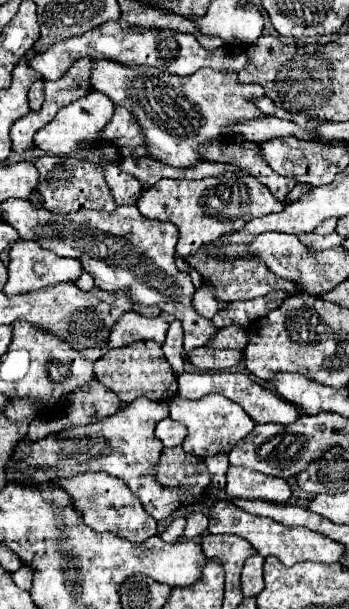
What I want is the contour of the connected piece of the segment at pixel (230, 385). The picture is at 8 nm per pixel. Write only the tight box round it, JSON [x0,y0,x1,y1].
[178,371,298,425]

